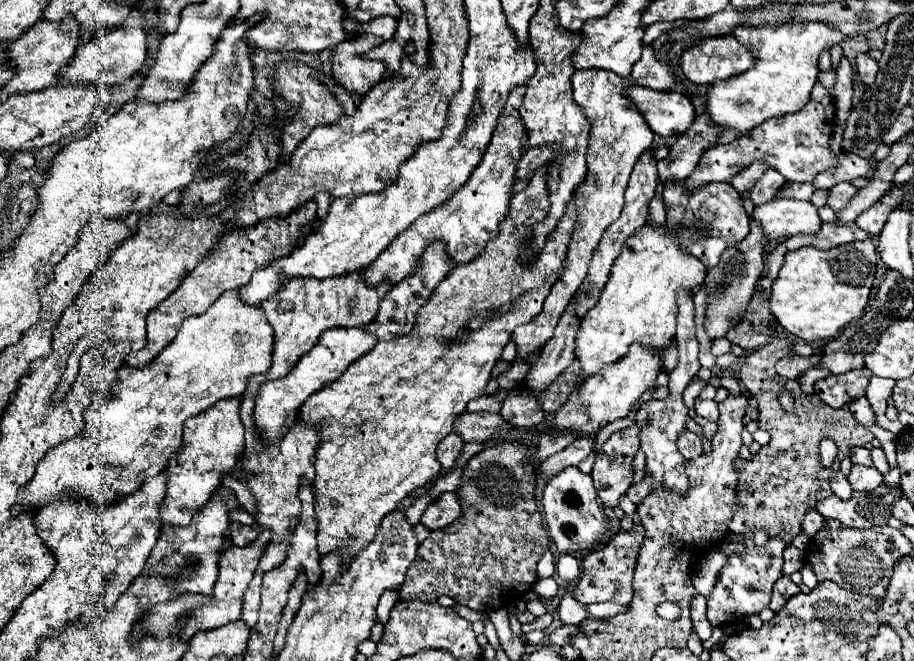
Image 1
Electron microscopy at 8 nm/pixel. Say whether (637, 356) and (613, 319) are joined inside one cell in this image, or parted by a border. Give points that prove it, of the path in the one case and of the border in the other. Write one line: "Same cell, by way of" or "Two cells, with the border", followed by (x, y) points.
Two cells, with the border (600, 372), (606, 365), (616, 363), (624, 355), (627, 355), (629, 348), (634, 343), (642, 345), (649, 352), (655, 354), (660, 351), (664, 352)

